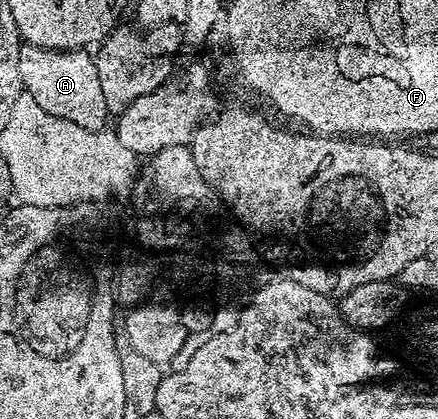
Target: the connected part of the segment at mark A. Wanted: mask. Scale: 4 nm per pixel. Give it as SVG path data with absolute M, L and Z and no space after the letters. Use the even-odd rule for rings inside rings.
M20 44L19 66L24 93L33 95L49 115L69 119L85 131L100 132L109 120L105 95L101 92L101 79L97 76L95 58L87 49L46 49L36 45Z

